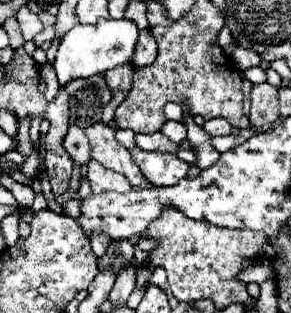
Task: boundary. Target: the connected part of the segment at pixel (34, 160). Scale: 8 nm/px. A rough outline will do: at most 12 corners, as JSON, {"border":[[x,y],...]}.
{"border":[[36,147],[20,169],[27,176],[35,177],[39,166]]}

